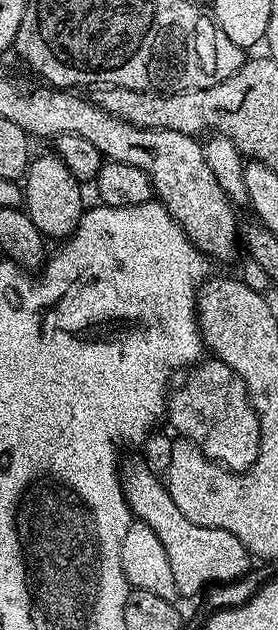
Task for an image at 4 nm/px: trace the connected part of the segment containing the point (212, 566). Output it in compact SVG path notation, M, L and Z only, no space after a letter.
M146 462L133 463L126 471L124 468L121 491L125 494L129 510L134 516L140 522L151 525L151 529L155 529L155 537L163 541L163 549L167 549L167 561L171 561L171 573L175 577L178 596L200 596L201 590L208 583L229 583L248 573L251 556L243 541L227 533L227 529L211 529L195 525L195 521L187 521L179 505L171 501L168 486Z

